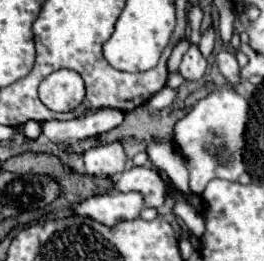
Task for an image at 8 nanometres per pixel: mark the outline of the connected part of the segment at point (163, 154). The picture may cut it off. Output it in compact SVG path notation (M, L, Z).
M149 143L149 147L145 151L149 155L151 165L155 165L159 171L163 171L171 179L171 185L179 193L187 195L189 193L189 177L187 177L185 163L181 161L175 145L173 143Z

